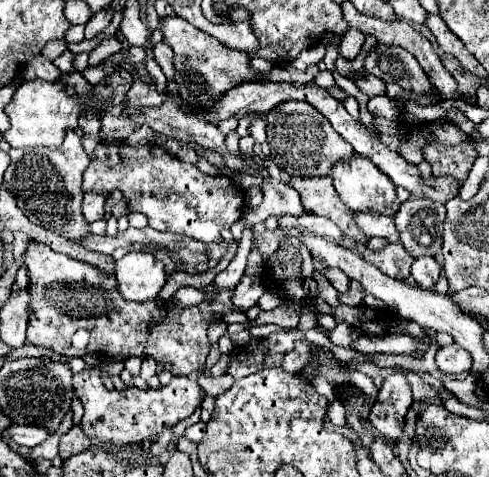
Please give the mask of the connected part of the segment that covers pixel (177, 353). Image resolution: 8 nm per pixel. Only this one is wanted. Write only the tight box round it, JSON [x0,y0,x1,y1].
[24,242,232,376]

